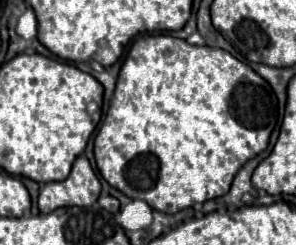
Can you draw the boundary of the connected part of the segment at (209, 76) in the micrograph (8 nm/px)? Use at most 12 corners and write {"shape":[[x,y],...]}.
{"shape":[[144,35],[94,138],[176,214],[266,150],[276,94],[222,48]]}

